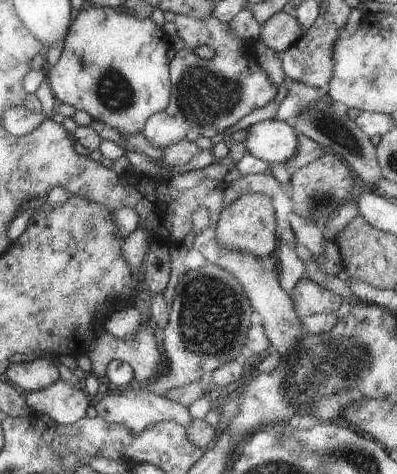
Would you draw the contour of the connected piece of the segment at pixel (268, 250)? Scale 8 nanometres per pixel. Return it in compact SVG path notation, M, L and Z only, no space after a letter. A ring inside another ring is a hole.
M245 193L225 205L220 214L216 237L217 243L235 251L255 255L259 259L272 261L278 235L276 233L275 209L271 197L261 193Z

